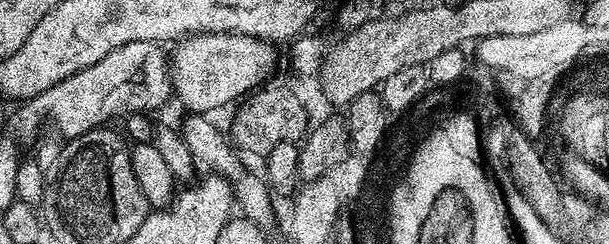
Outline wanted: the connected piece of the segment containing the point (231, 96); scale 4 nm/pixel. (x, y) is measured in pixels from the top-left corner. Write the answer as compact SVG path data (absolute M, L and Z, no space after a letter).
M191 33L190 36L181 38L173 49L170 67L172 93L187 105L186 109L191 114L210 115L213 114L213 109L222 109L230 104L233 106L239 99L245 98L263 83L269 82L273 78L270 76L273 75L274 68L278 65L275 42L262 41L259 37L243 33Z

